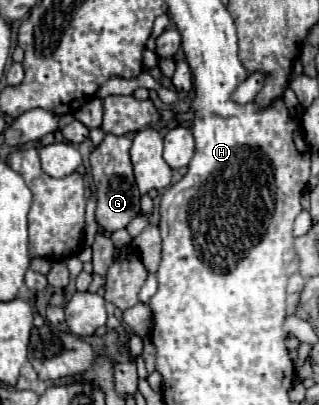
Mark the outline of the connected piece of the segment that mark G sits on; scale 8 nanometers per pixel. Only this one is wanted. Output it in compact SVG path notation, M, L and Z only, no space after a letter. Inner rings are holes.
M107 134L99 146L93 148L91 152L91 172L93 180L97 186L97 222L107 230L115 232L125 228L137 214L139 210L139 190L133 178L133 166L129 160L129 150L131 150L131 138L129 136L115 136Z

